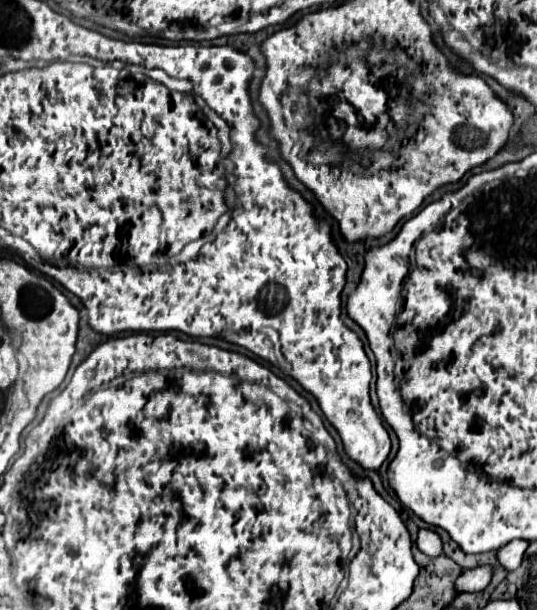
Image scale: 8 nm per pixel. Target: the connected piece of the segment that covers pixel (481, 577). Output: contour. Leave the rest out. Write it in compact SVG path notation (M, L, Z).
M479 566L473 570L461 572L457 578L457 592L481 592L491 580L491 568L489 566Z

